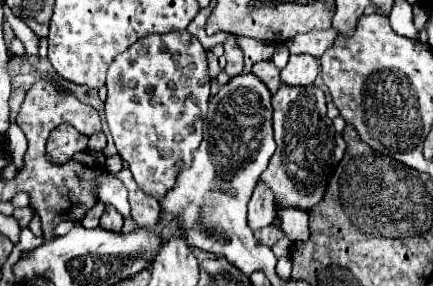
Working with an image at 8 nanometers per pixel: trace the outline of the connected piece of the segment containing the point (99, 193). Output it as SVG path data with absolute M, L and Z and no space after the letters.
M105 173L97 175L95 179L95 197L101 203L111 203L123 217L129 217L129 201L127 189L117 177L109 177Z

